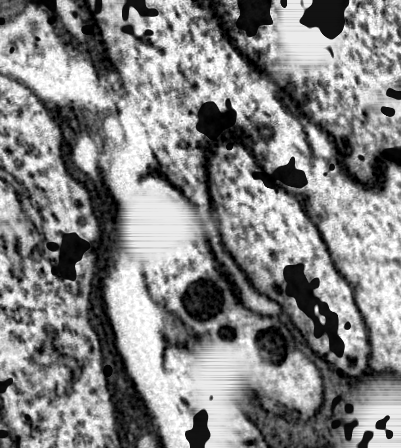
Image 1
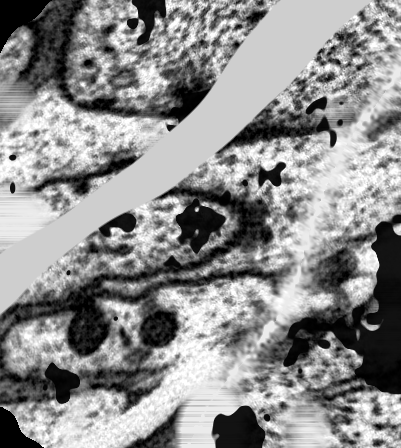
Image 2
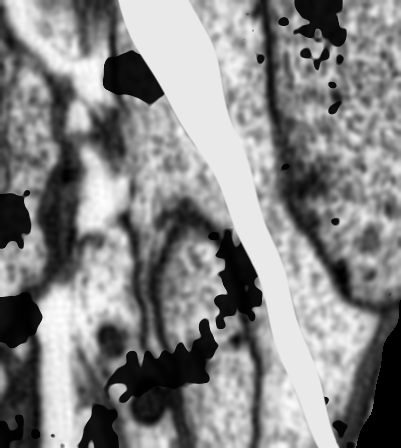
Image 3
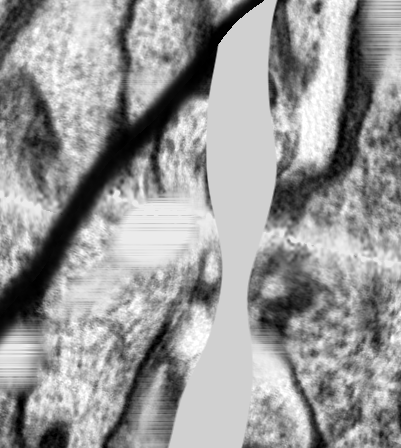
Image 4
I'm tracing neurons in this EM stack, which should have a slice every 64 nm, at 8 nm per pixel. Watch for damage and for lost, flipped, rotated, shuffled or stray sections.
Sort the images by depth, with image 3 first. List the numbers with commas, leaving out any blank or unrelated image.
3, 2, 4, 1

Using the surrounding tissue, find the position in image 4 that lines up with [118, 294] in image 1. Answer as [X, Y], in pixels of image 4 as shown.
[321, 154]

